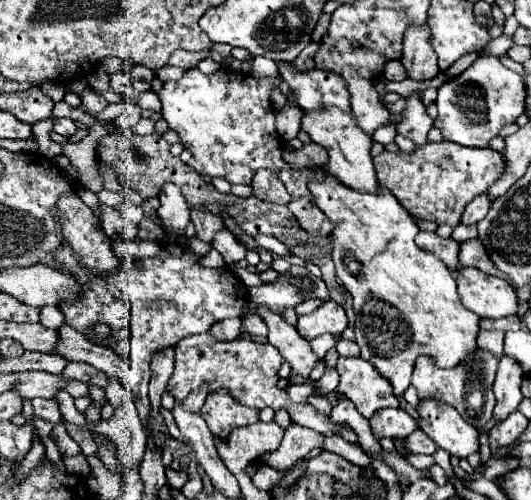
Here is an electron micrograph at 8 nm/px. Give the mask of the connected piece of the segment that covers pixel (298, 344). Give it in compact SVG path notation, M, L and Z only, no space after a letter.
M262 306L258 308L258 314L264 318L264 322L268 326L268 342L274 348L278 348L284 362L290 364L288 380L292 380L294 376L306 378L318 362L318 358L310 350L310 344L282 316L278 316L278 314L262 308Z

